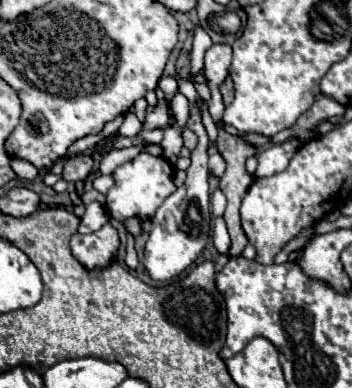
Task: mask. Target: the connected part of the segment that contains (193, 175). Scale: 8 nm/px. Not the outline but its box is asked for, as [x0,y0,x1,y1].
[144,107,210,281]

